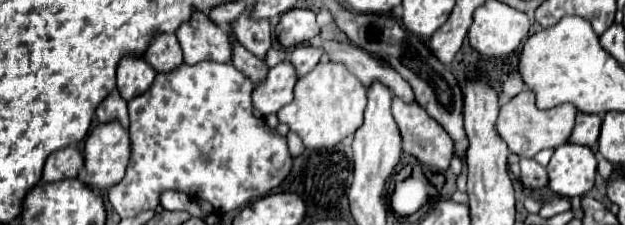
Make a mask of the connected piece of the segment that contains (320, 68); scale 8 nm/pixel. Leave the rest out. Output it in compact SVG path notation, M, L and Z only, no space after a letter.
M319 62L305 78L299 78L295 84L295 98L285 104L277 116L279 122L287 124L297 132L305 148L333 148L345 136L353 134L363 122L363 110L367 106L367 90L357 82L349 70L339 62Z

